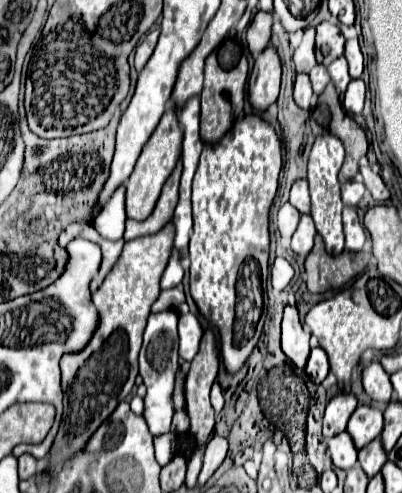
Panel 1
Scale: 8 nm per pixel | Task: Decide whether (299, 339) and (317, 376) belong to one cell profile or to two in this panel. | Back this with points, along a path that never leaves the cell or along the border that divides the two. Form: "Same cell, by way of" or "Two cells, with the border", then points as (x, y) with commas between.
Two cells, with the border (305, 371), (306, 364), (308, 363), (308, 358), (310, 357), (311, 347), (313, 345)

